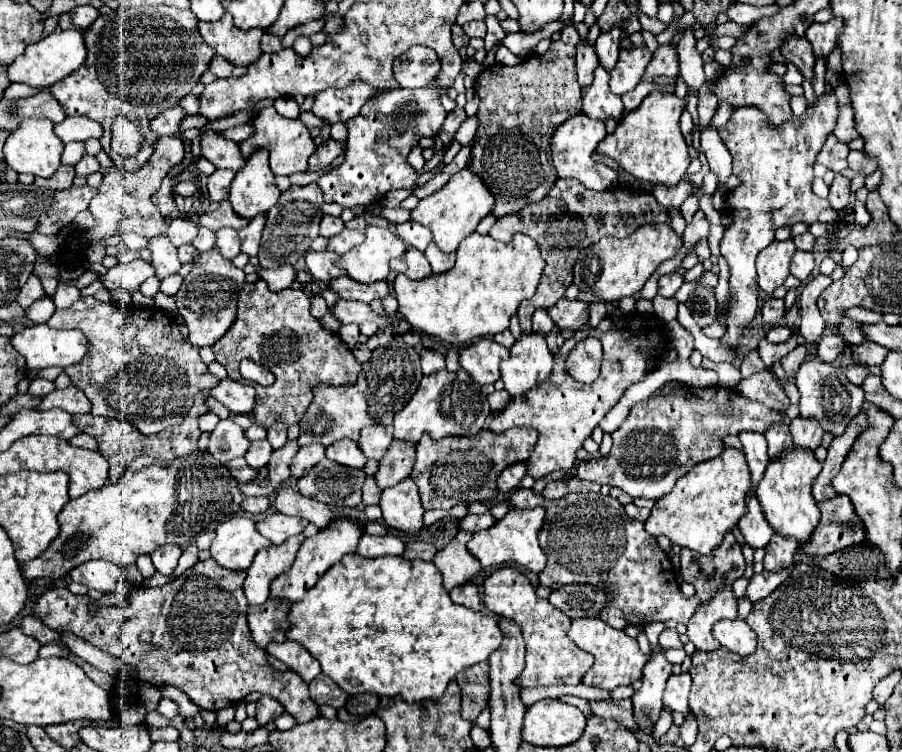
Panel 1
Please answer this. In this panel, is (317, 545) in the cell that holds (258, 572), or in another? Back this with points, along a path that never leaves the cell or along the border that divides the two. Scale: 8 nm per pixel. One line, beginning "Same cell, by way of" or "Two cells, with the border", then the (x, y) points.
Two cells, with the border (270, 598), (270, 586), (273, 579), (286, 573), (291, 568), (291, 565), (295, 562), (297, 551), (306, 537)

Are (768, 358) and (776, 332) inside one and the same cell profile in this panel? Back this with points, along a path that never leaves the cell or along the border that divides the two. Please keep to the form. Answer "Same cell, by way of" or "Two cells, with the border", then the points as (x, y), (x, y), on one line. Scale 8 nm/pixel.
Two cells, with the border (766, 338), (767, 341), (770, 341), (774, 344), (784, 343), (785, 341), (788, 341), (791, 338), (792, 329)

